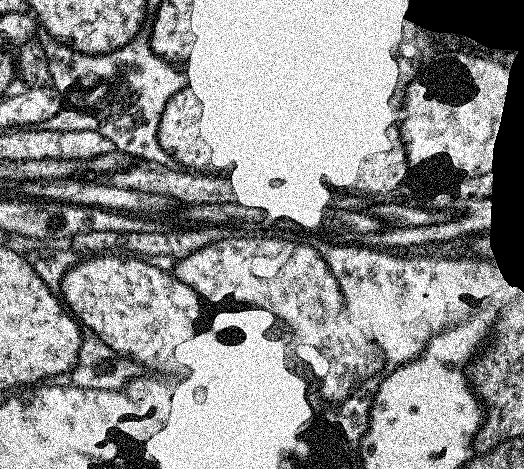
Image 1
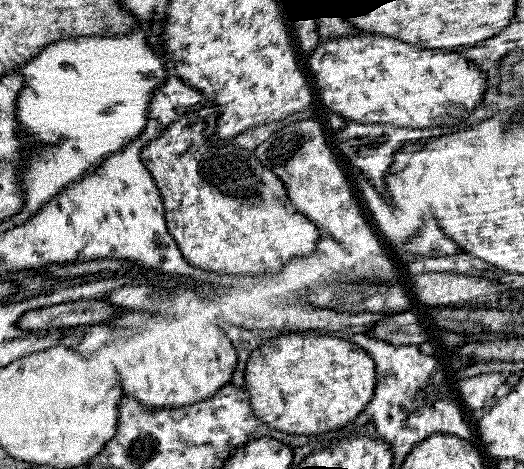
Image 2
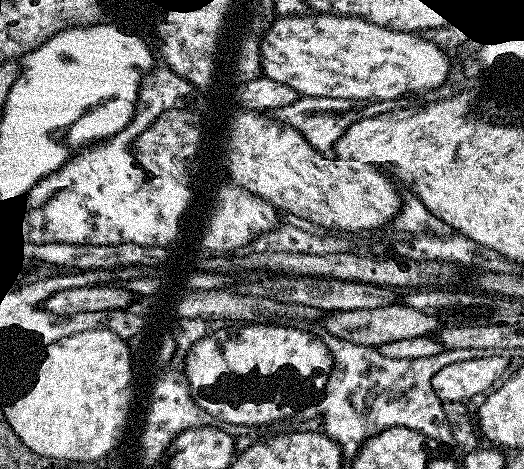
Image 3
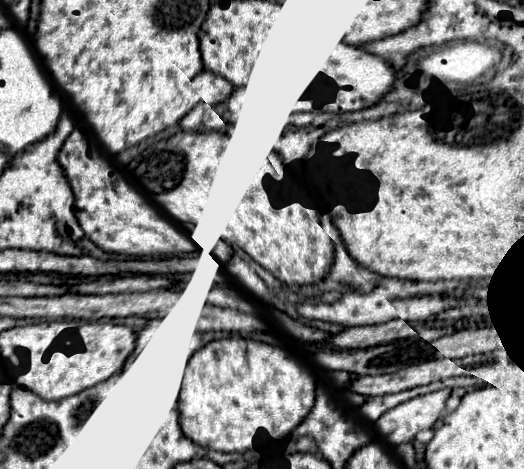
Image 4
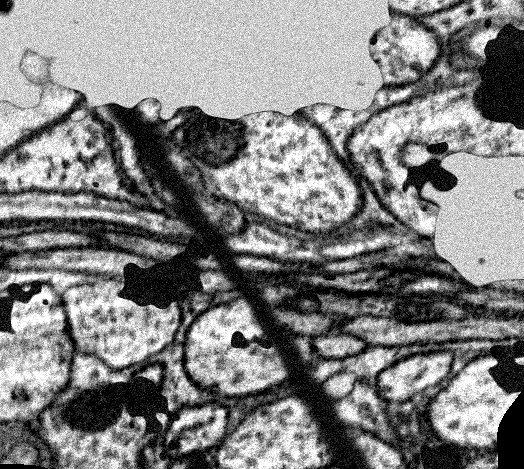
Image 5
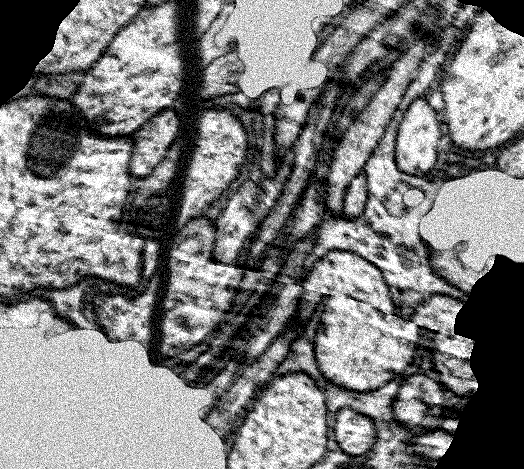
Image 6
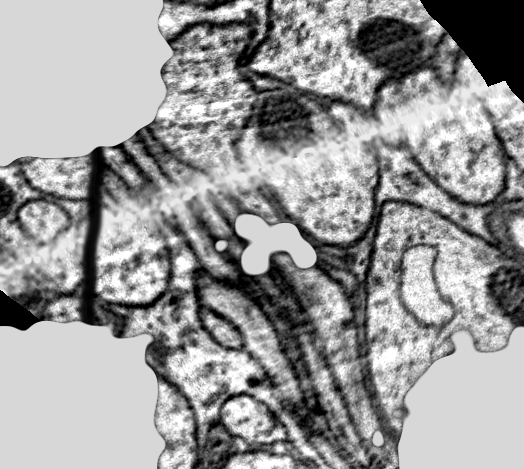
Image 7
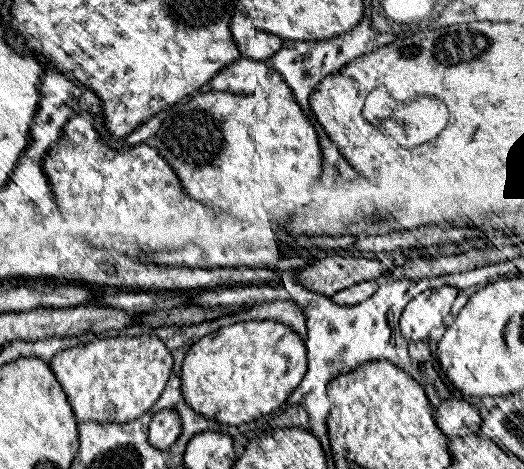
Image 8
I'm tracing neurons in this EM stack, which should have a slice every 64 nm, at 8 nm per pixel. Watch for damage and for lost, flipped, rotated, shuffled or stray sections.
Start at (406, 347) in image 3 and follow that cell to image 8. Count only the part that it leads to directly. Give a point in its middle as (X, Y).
(354, 296)

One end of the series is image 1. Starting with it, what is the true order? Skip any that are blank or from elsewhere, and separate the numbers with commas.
1, 2, 3, 4, 5, 6, 7, 8

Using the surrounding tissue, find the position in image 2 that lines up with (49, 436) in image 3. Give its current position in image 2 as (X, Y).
(22, 441)

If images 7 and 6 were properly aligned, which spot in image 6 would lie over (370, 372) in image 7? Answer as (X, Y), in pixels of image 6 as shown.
(320, 32)

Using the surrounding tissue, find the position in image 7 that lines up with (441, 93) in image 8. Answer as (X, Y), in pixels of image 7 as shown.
(463, 309)

